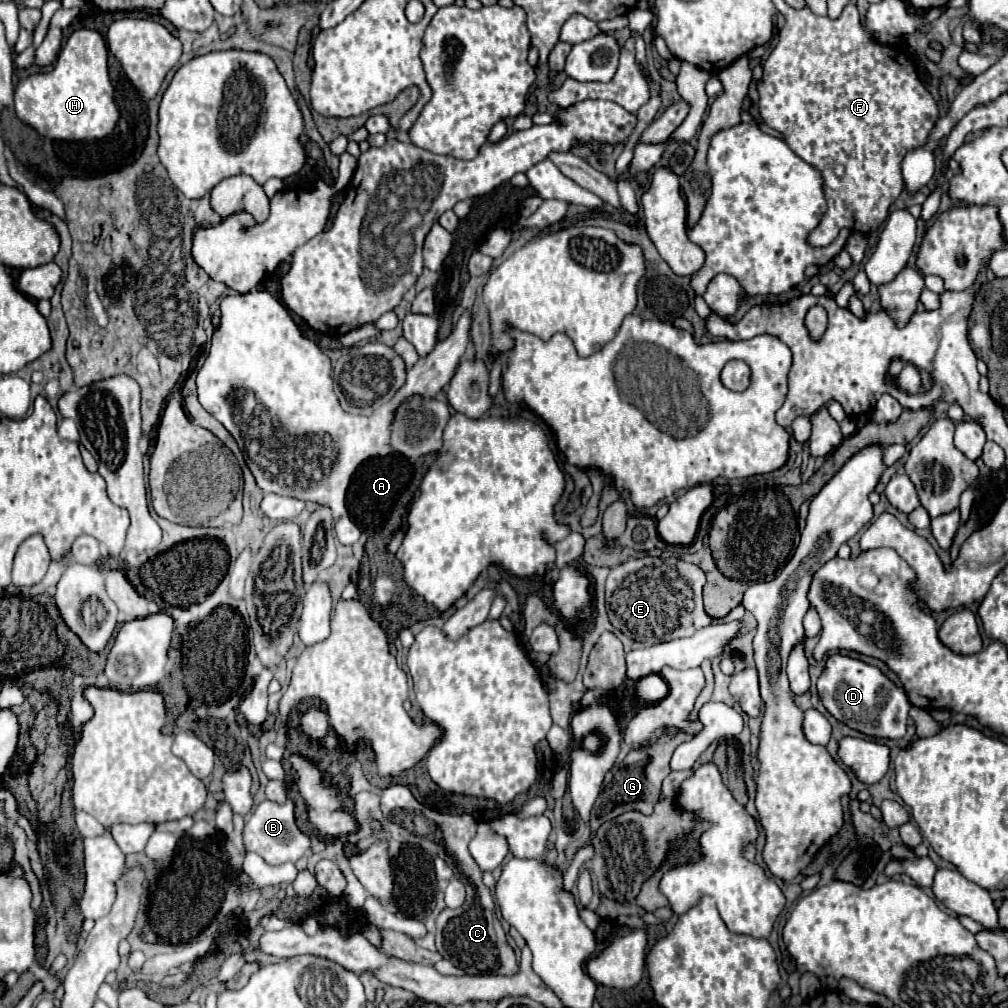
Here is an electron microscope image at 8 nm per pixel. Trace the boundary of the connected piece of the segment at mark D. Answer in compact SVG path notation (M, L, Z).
M835 652L827 658L827 666L817 680L817 690L823 706L849 728L885 740L899 740L905 736L911 702L905 690L895 686L887 676L883 676L879 668Z

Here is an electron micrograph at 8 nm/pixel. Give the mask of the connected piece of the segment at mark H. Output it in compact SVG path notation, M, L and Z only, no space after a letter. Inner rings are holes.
M77 30L63 46L51 72L31 74L15 86L15 114L45 140L101 140L113 132L119 110L107 74L107 48L99 32Z

